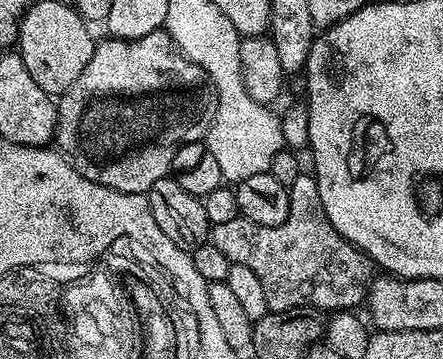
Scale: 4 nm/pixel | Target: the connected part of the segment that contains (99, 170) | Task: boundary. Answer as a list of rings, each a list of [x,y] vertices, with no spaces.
[[[160,29],[144,38],[135,39],[116,39],[112,37],[100,40],[94,49],[93,55],[90,57],[89,63],[85,65],[84,71],[77,77],[72,87],[66,89],[60,94],[56,104],[56,136],[55,143],[58,150],[67,157],[70,164],[79,175],[84,175],[85,179],[95,182],[101,186],[107,186],[113,190],[125,191],[126,193],[142,193],[146,194],[151,189],[153,183],[157,180],[168,176],[170,171],[165,168],[169,165],[167,161],[169,157],[176,157],[171,154],[171,149],[163,149],[169,147],[171,143],[179,141],[182,145],[193,145],[206,138],[208,127],[210,127],[217,109],[217,93],[215,84],[209,79],[209,75],[201,66],[193,63],[191,60],[176,49],[172,39],[166,33],[166,30]]]

